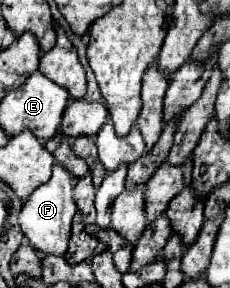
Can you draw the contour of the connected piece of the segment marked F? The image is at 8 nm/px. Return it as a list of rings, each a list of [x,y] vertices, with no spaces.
[[[60,163],[54,165],[52,169],[52,177],[48,183],[40,185],[24,203],[18,223],[22,233],[28,237],[30,245],[42,253],[54,253],[54,255],[64,255],[66,247],[68,247],[68,239],[70,239],[70,225],[72,225],[72,217],[76,213],[76,203],[72,197],[72,189],[74,189],[74,177],[70,175],[70,171],[66,167],[62,167]]]

